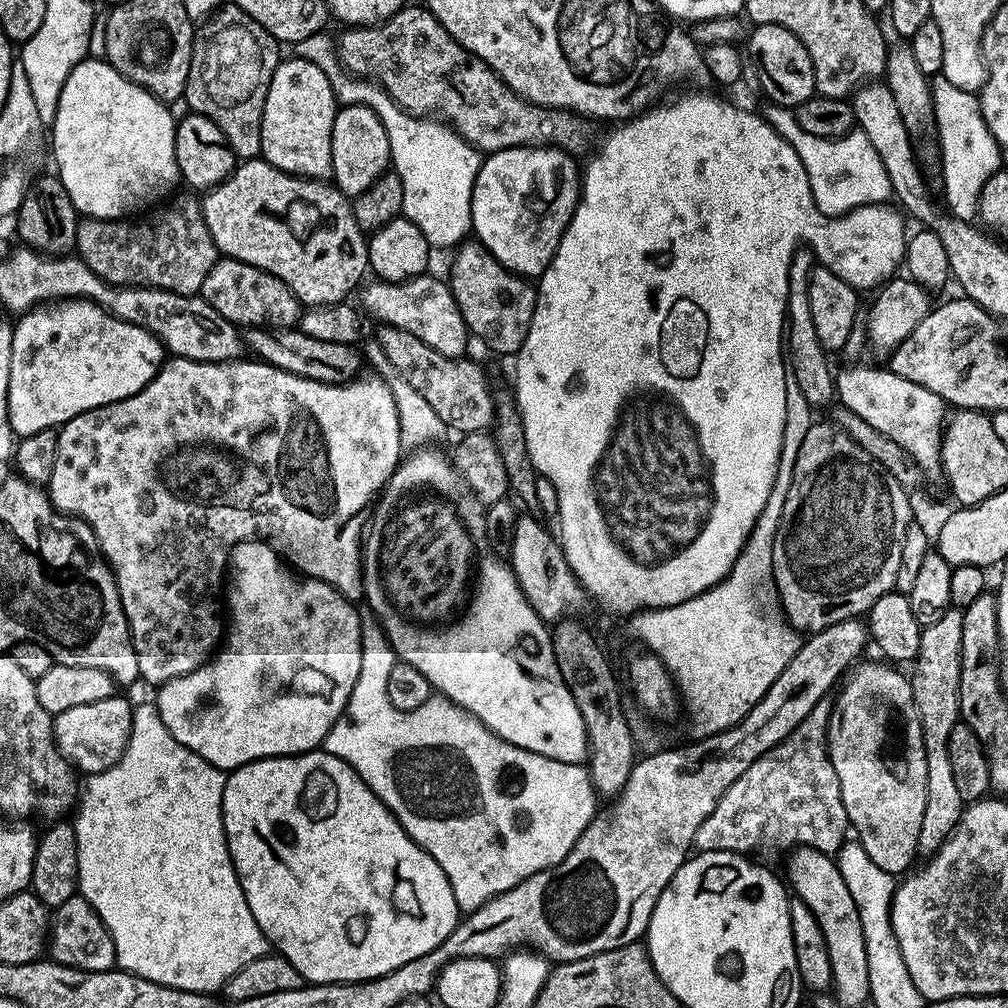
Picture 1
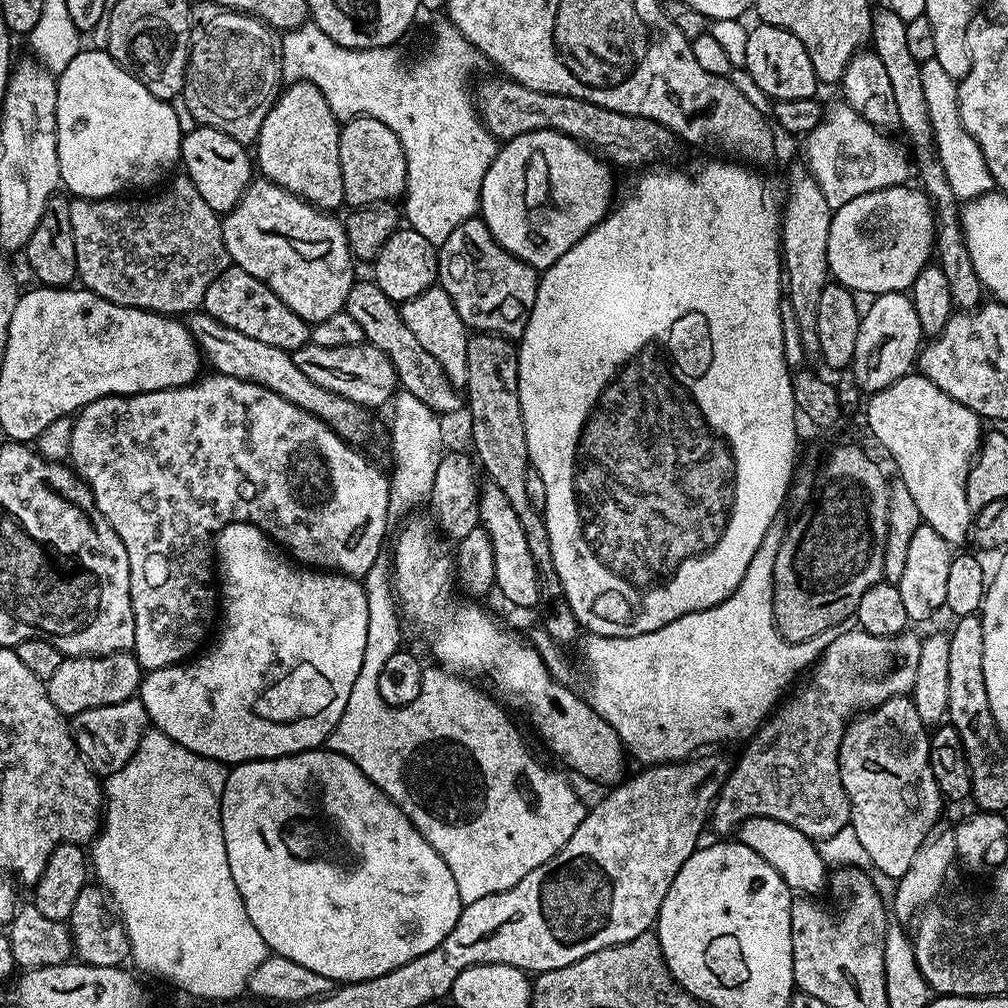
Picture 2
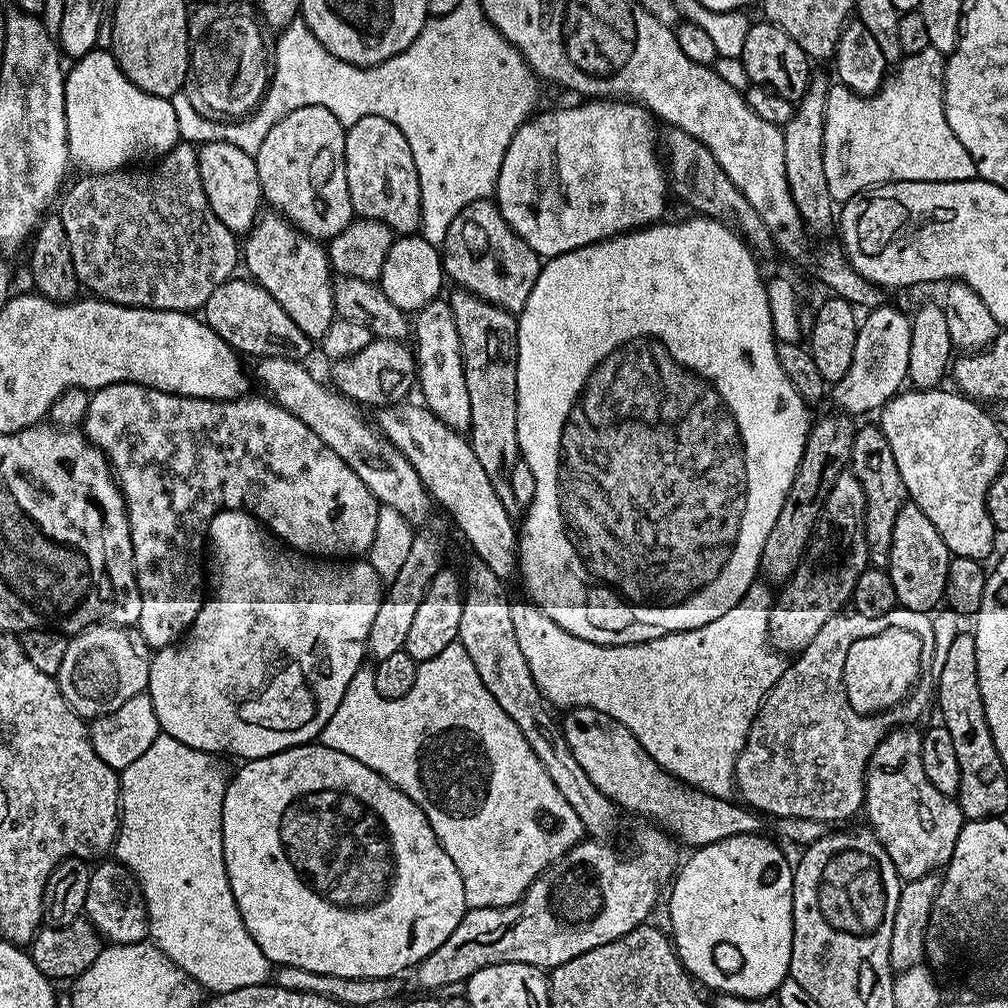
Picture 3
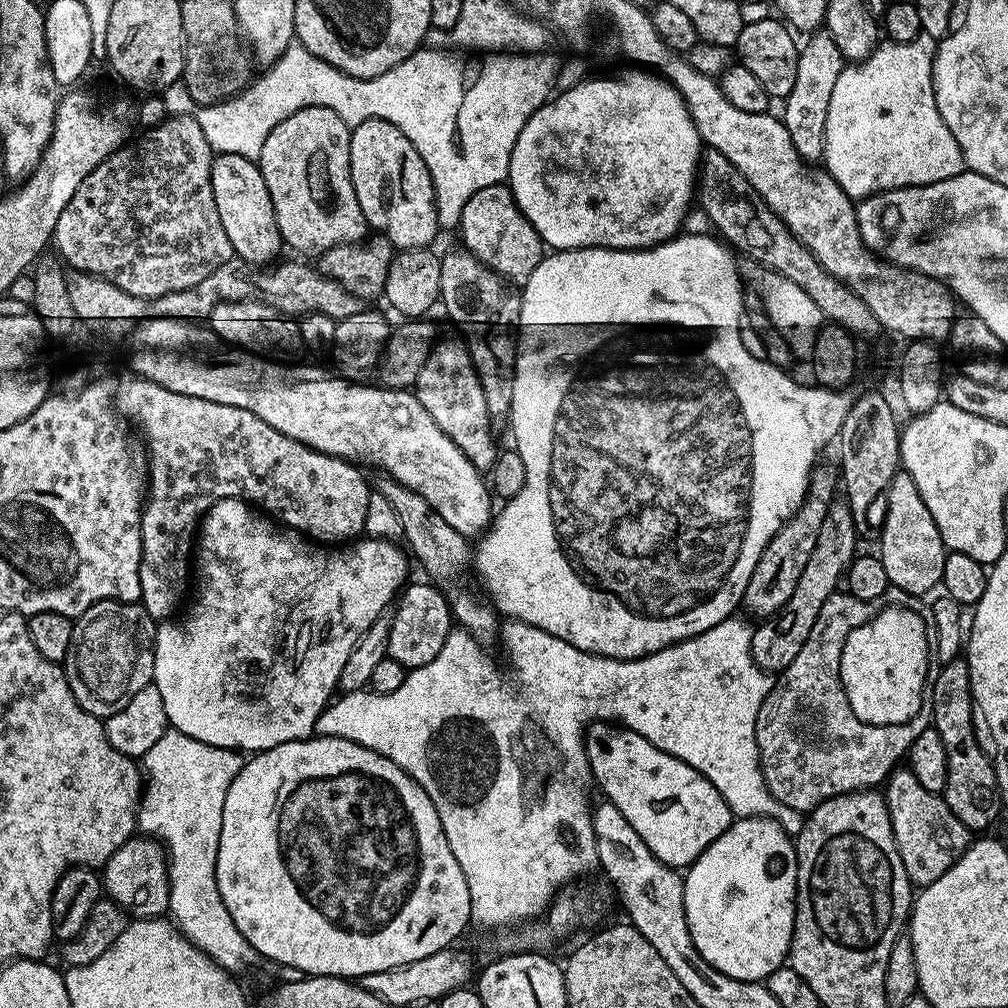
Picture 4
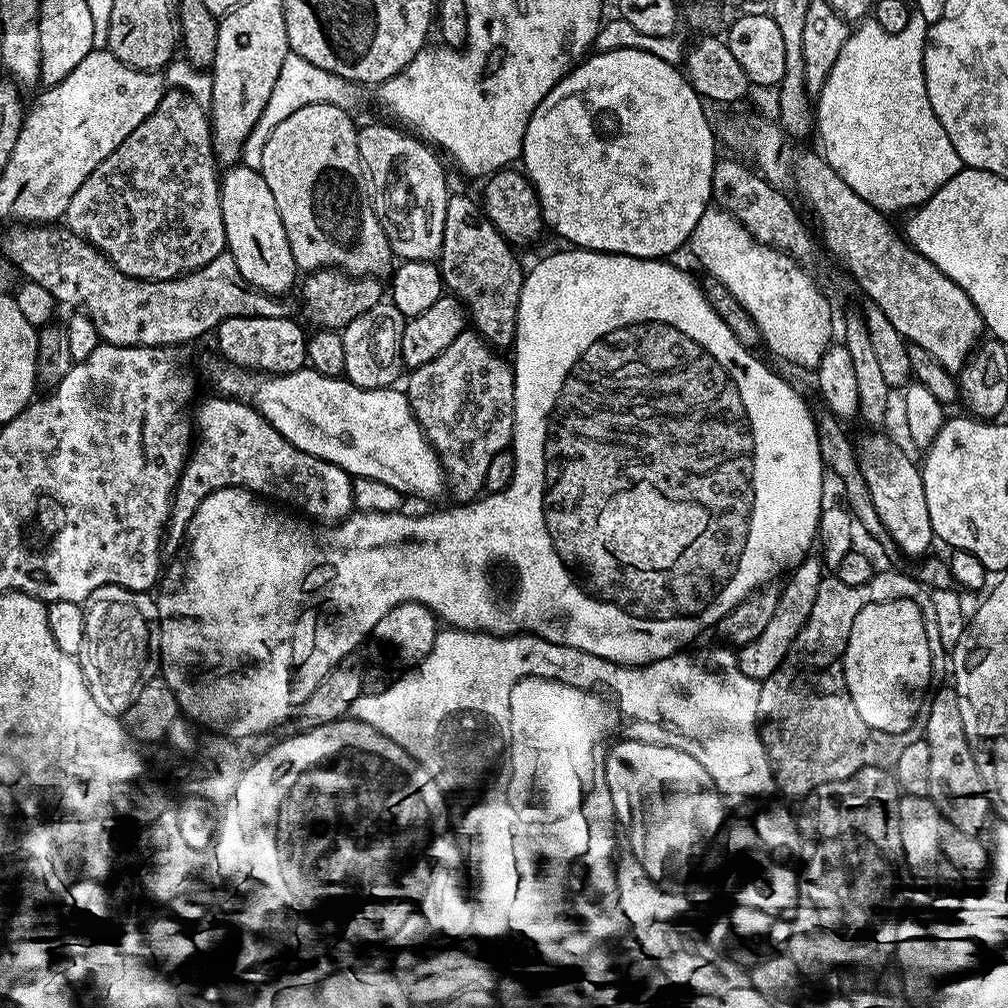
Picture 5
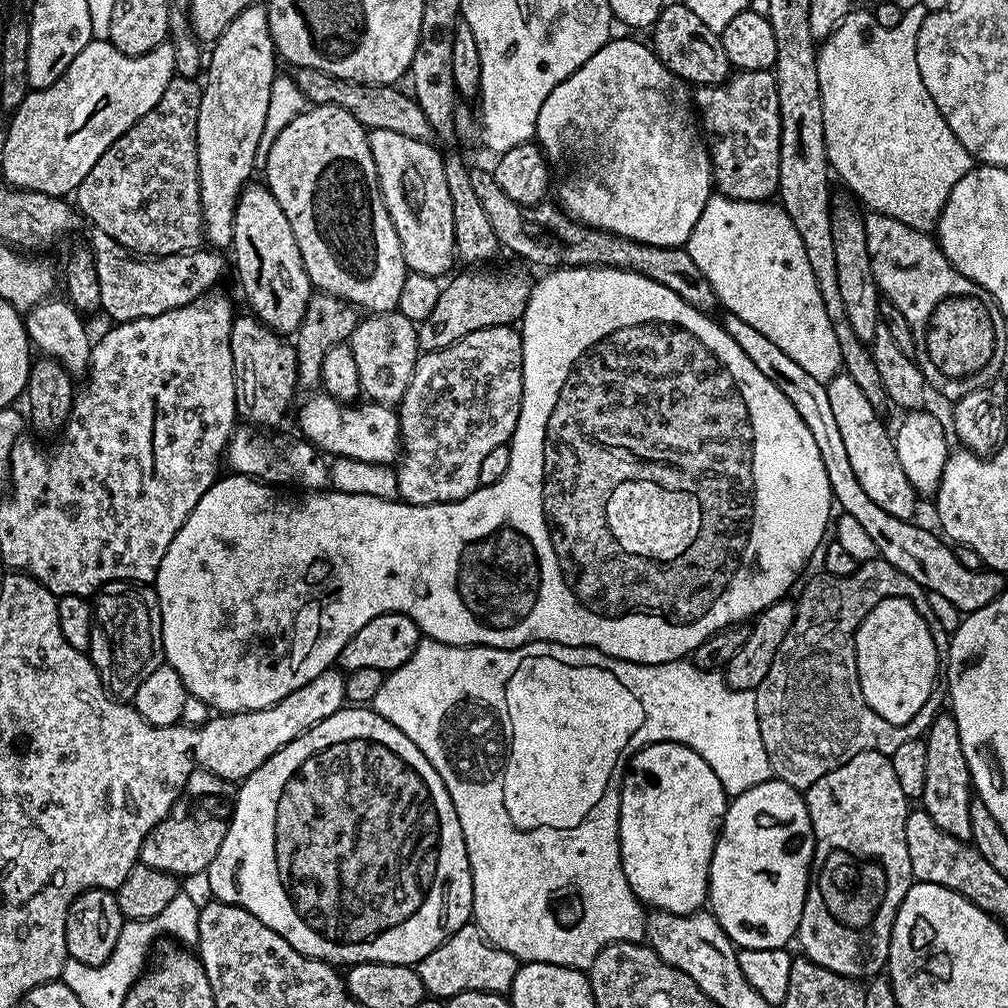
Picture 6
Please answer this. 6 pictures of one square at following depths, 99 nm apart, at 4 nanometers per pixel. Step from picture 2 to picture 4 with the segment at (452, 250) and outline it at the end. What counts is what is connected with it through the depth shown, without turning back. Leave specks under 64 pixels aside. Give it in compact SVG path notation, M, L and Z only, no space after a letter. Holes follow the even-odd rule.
M507 183L478 190L478 194L474 194L474 198L470 198L466 206L462 206L459 232L467 251L478 257L487 268L516 286L523 286L527 282L546 255L544 239L538 234L538 230L534 230L534 226L530 226L522 210L518 210L512 189Z

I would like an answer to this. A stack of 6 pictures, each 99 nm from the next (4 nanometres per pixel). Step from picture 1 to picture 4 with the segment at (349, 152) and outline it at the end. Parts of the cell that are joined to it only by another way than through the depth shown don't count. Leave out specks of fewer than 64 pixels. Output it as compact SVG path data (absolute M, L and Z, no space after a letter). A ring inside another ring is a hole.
M367 120L355 125L351 133L350 178L369 229L387 238L396 250L429 247L441 226L430 170L410 138L385 120Z

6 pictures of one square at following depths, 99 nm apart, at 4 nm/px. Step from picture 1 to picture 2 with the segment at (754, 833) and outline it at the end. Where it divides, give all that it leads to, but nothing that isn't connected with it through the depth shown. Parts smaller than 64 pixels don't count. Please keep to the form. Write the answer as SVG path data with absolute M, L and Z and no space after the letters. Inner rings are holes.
M863 630L855 631L841 631L836 634L841 636L833 635L833 640L825 643L824 652L811 669L812 677L805 682L804 689L797 696L789 695L747 741L748 749L729 771L724 787L712 805L711 831L713 828L716 832L735 833L746 818L765 816L786 822L786 826L794 826L819 842L849 827L852 811L840 777L840 743L844 732L857 714L878 707L892 696L911 693L914 678L918 675L921 642L921 637L915 636L912 630L905 630L898 636L875 636Z

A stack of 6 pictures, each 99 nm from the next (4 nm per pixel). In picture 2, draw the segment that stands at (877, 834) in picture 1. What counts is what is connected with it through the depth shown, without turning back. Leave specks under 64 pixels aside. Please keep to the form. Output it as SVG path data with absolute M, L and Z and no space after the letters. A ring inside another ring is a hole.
M905 694L892 696L878 707L857 715L845 730L840 743L840 777L852 811L850 826L854 834L858 834L858 842L862 842L867 863L872 863L892 882L906 874L914 854L918 854L924 839L931 836L939 825L936 823L940 820L940 811L946 807L938 790L938 782L934 782L934 774L930 770L929 739L929 729L922 718L918 718L911 695Z

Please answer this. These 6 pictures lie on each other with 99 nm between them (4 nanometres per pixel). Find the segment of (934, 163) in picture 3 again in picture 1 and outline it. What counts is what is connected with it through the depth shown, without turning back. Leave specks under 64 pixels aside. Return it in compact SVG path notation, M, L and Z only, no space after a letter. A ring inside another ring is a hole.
M943 74L931 77L932 104L935 112L934 128L940 131L940 148L944 151L944 192L948 195L951 215L969 222L977 219L980 195L986 182L1001 171L1000 144L990 134L982 118L980 102L975 92L958 90ZM776 106L771 110L773 112L767 113L766 116L768 124L783 140L790 142L790 146L794 146L794 154L798 154L802 166L806 166L806 178L810 178L812 203L819 215L821 212L821 217L842 216L845 212L852 212L856 208L863 207L864 204L883 204L892 196L890 178L886 178L886 166L882 166L882 158L878 158L874 146L870 146L870 138L866 138L864 132L853 130L835 138L806 134L806 130L798 126L793 109Z

